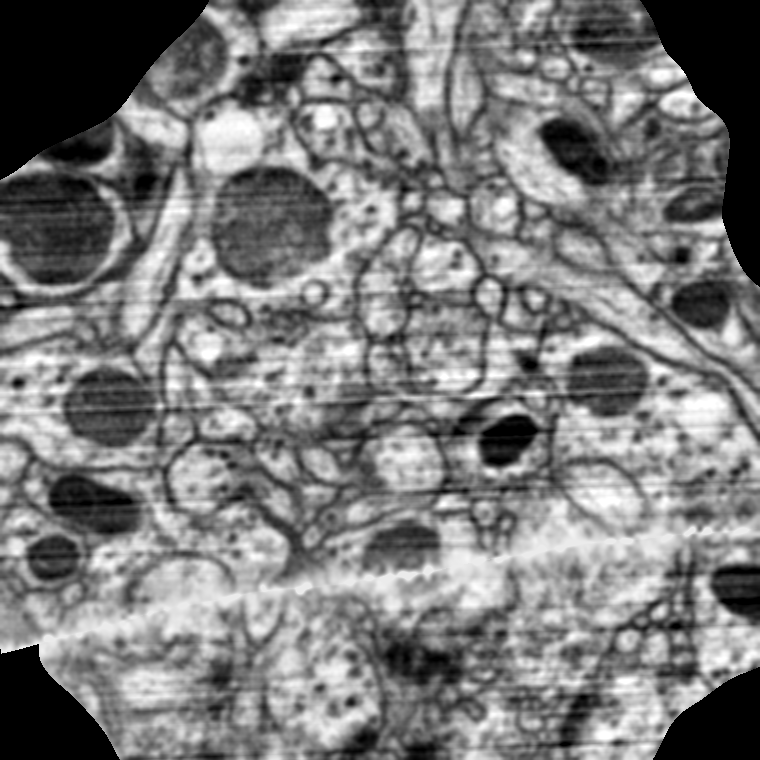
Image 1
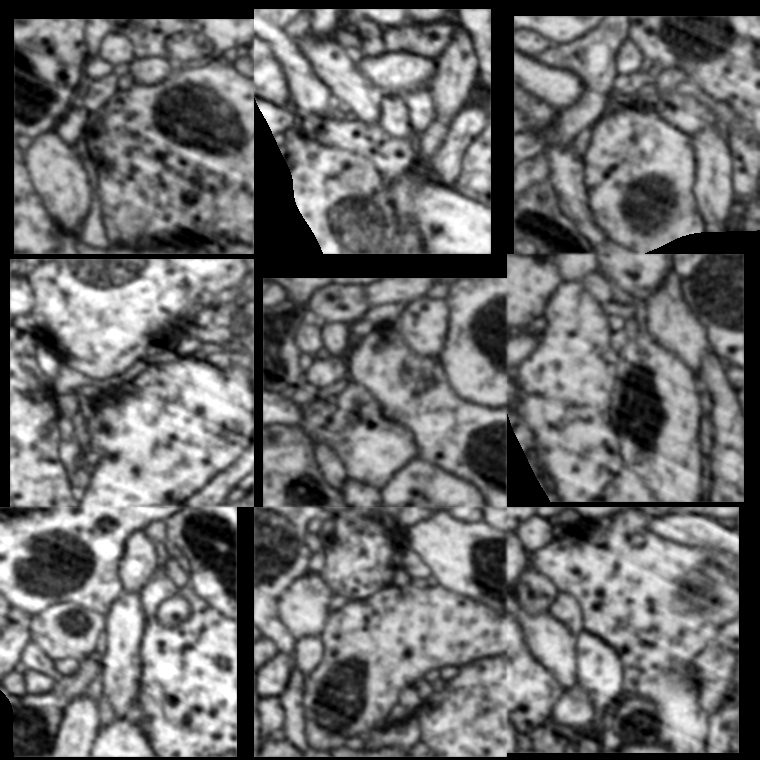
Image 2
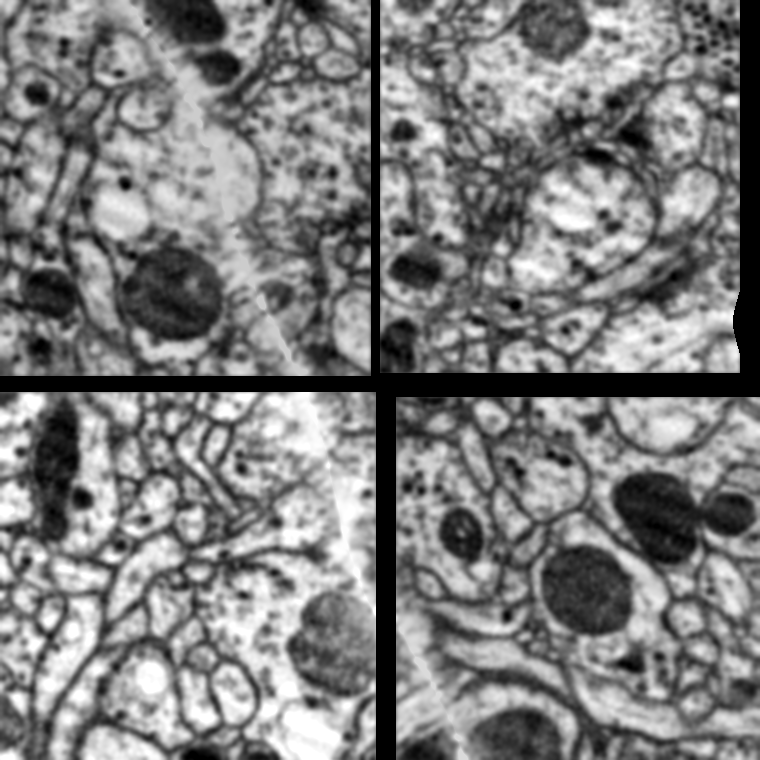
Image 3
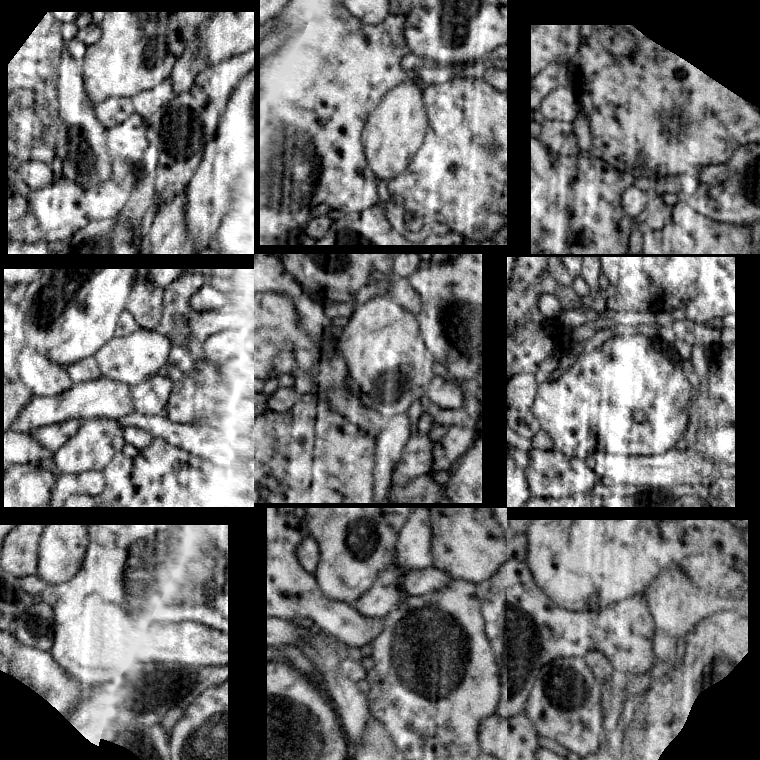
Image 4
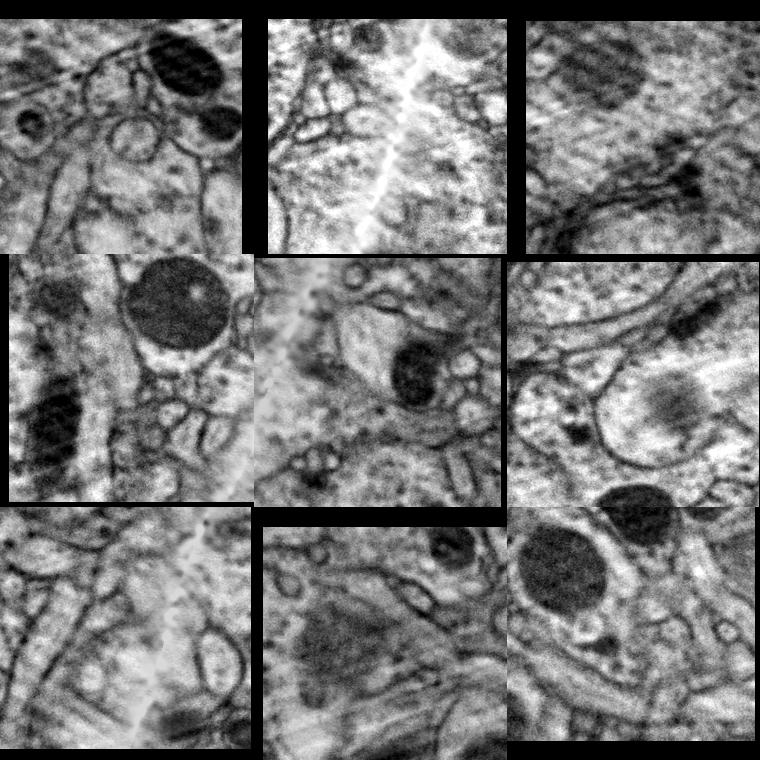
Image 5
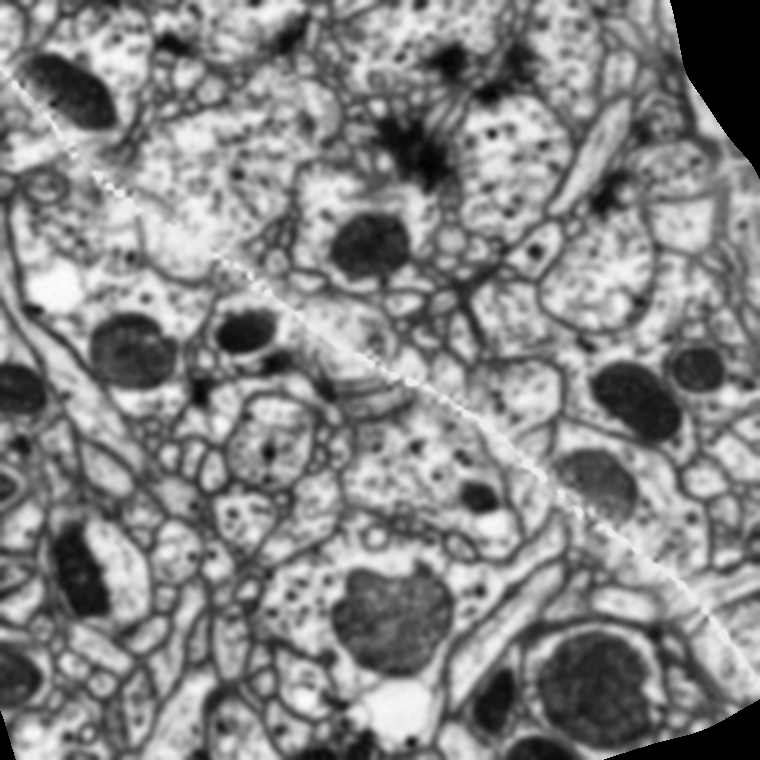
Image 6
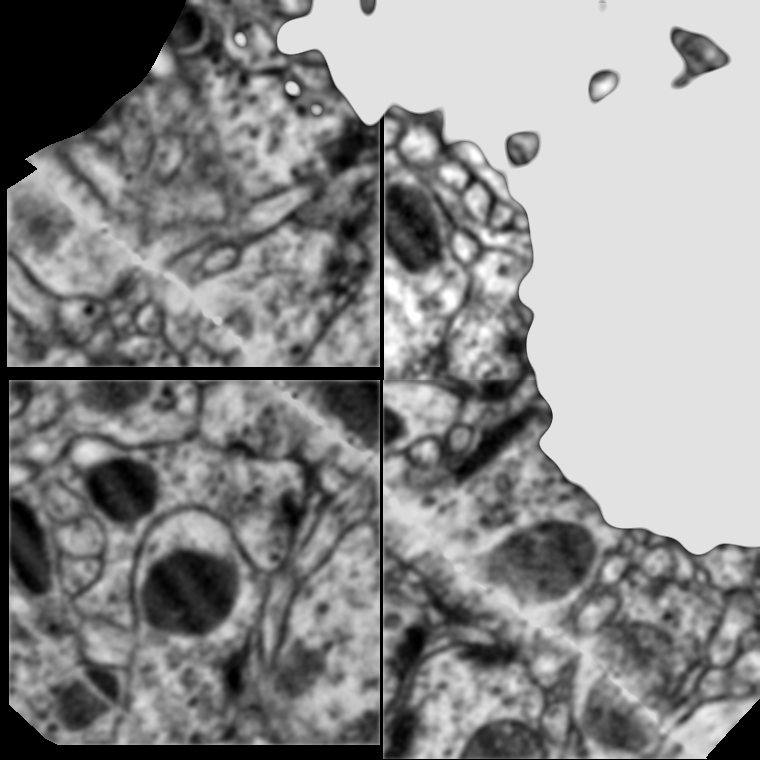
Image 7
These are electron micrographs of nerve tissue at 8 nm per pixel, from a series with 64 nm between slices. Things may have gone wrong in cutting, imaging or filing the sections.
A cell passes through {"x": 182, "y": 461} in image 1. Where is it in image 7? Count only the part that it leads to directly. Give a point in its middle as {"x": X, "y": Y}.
{"x": 266, "y": 416}

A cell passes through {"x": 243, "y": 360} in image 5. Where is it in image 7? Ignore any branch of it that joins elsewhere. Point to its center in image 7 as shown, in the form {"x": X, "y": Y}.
{"x": 501, "y": 273}

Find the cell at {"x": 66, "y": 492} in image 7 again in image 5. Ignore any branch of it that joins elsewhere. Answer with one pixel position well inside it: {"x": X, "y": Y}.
{"x": 694, "y": 565}

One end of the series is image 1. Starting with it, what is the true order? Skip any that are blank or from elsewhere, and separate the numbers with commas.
1, 6, 4, 3, 5, 2, 7

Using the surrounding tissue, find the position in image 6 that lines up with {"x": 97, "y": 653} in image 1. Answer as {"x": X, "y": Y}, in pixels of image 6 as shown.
{"x": 711, "y": 267}

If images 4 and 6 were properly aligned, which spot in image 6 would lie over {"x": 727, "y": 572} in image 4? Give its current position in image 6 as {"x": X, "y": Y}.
{"x": 696, "y": 171}

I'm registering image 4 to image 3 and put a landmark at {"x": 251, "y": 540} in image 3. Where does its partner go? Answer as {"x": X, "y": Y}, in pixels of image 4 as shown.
{"x": 196, "y": 439}

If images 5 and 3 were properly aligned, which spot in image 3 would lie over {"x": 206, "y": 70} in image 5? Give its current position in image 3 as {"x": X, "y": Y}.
{"x": 203, "y": 16}

